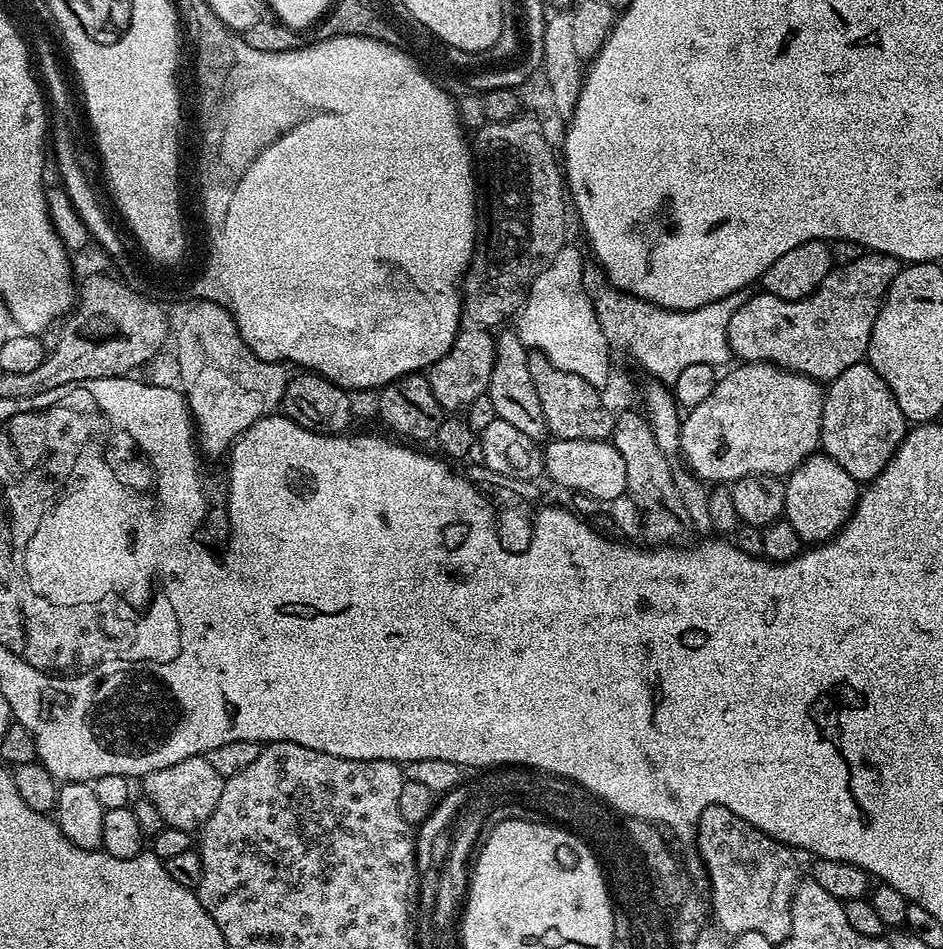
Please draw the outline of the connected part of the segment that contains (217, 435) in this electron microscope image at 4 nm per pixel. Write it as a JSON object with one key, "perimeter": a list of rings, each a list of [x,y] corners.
{"perimeter":[[[206,367],[189,381],[186,408],[194,418],[201,448],[210,456],[223,457],[233,441],[261,417],[275,413],[280,406],[276,399],[267,399],[256,390],[247,390],[232,375],[213,367]]]}

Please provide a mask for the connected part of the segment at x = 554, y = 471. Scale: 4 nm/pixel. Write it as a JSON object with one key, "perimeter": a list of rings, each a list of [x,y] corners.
{"perimeter":[[[549,439],[549,444],[543,445],[544,472],[556,484],[568,488],[569,493],[585,492],[596,499],[609,502],[627,493],[626,486],[626,462],[622,459],[622,454],[608,440],[557,440]]]}

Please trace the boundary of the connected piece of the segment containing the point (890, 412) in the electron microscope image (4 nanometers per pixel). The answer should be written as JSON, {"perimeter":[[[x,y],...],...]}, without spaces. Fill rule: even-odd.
{"perimeter":[[[861,362],[850,366],[850,370],[842,370],[842,374],[827,385],[822,406],[820,448],[823,455],[838,462],[838,466],[857,482],[873,480],[887,466],[909,427],[902,410],[898,410],[890,386],[886,386],[871,364]]]}

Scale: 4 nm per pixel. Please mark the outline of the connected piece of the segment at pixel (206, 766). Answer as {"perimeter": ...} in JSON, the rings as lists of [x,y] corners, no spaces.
{"perimeter":[[[191,756],[182,762],[174,762],[174,766],[154,770],[149,776],[143,777],[143,795],[162,814],[167,827],[195,833],[203,828],[210,814],[214,814],[214,806],[218,806],[218,798],[222,798],[224,781],[204,756]]]}

